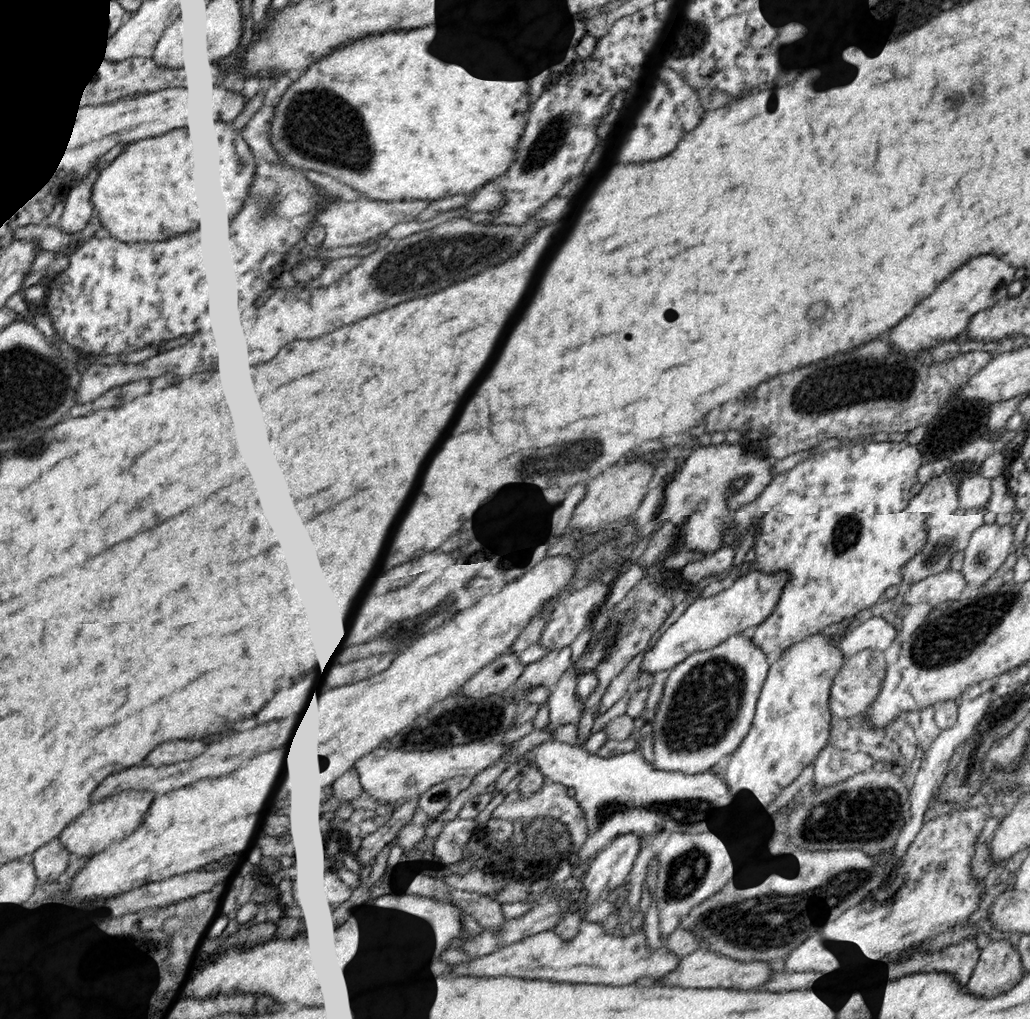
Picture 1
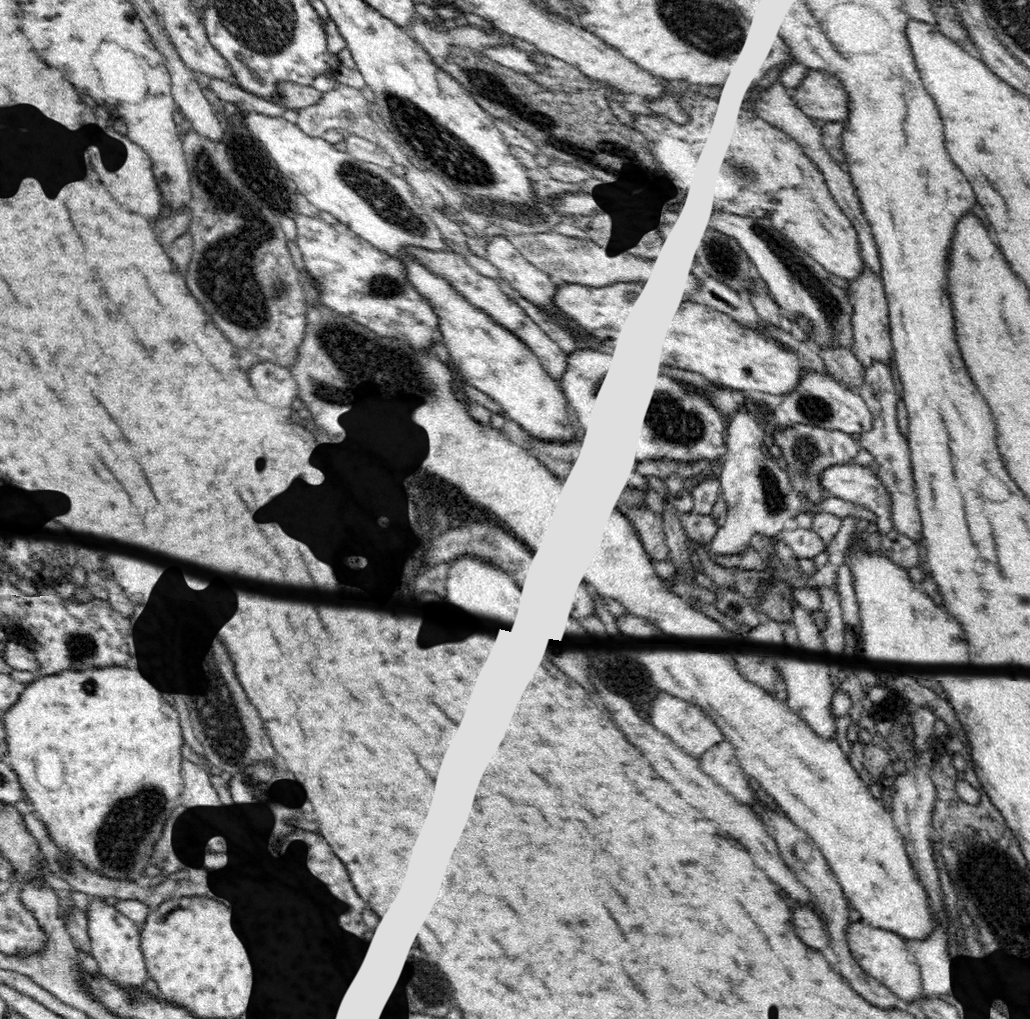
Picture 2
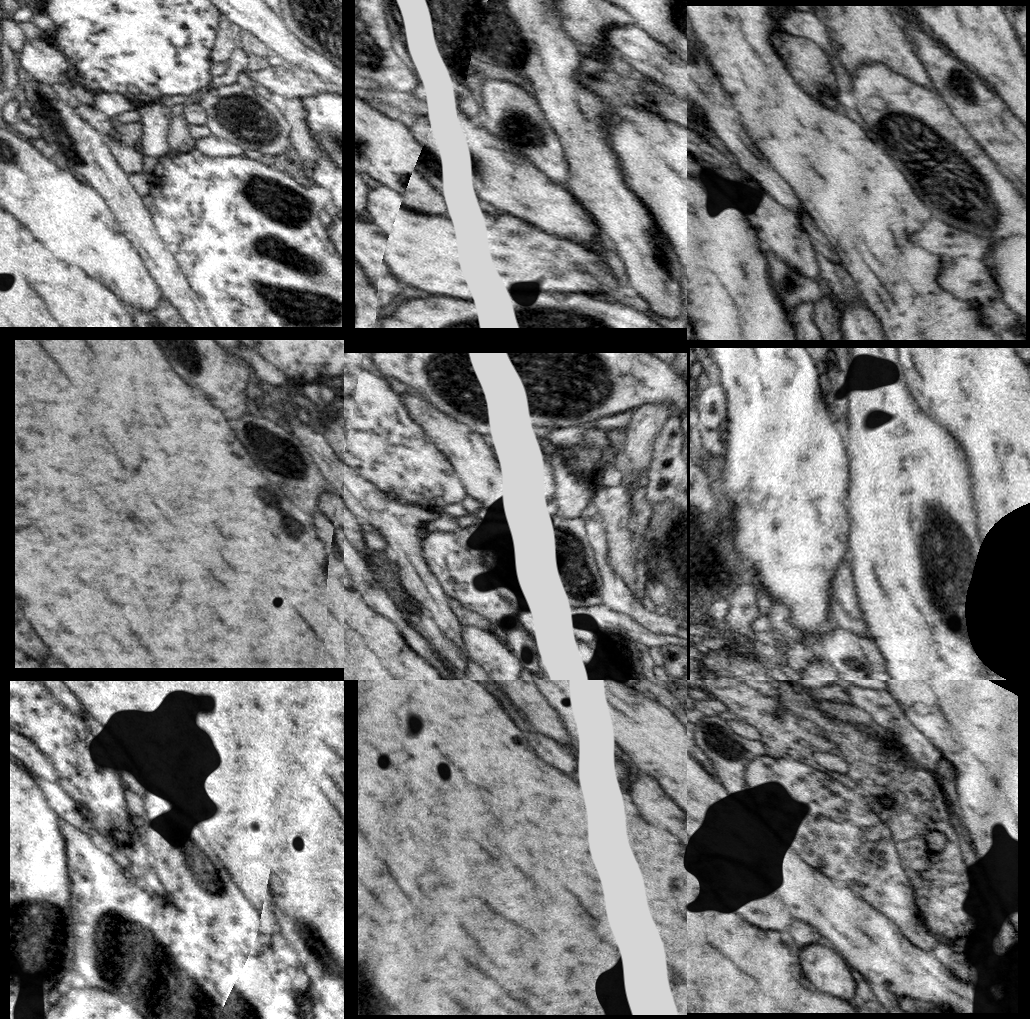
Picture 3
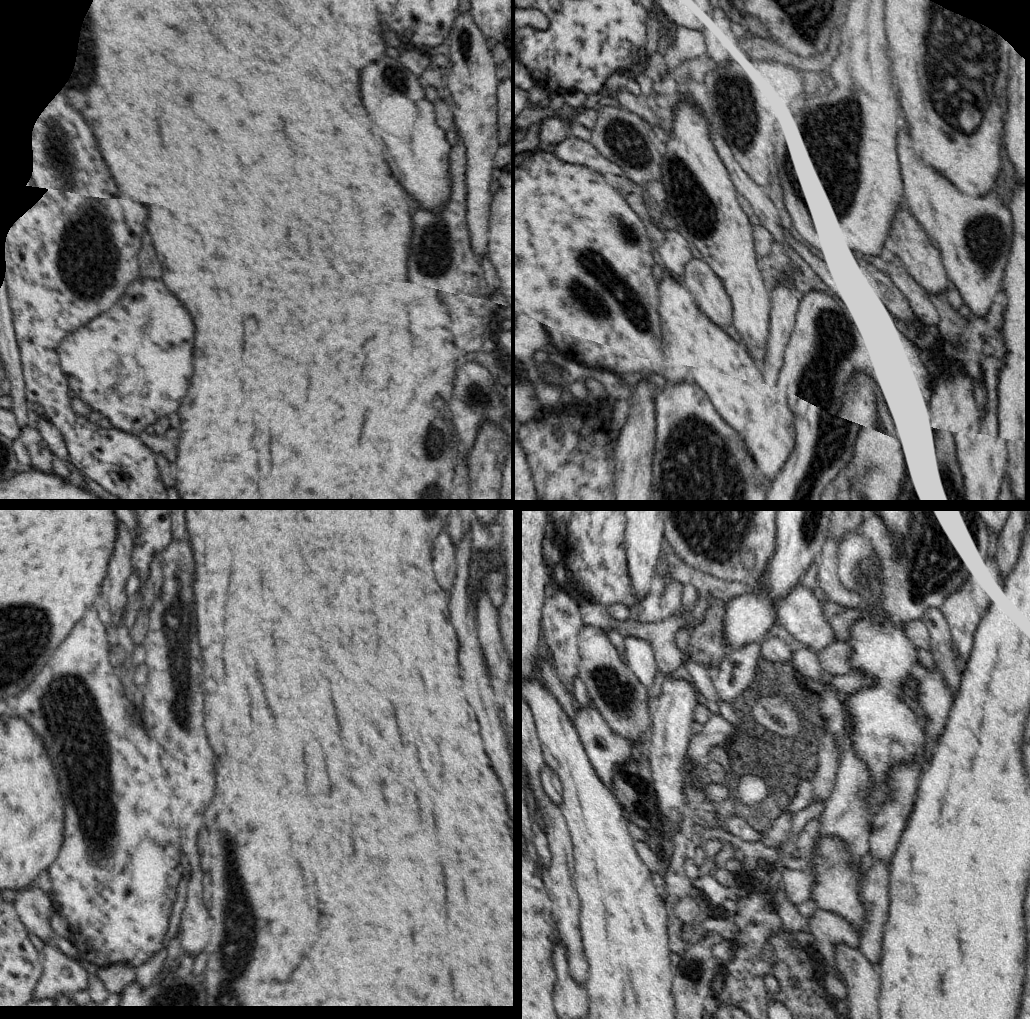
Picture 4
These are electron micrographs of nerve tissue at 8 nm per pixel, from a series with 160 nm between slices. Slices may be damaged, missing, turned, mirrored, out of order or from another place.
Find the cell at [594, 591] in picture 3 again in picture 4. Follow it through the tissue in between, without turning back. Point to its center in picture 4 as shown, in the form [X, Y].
[614, 690]

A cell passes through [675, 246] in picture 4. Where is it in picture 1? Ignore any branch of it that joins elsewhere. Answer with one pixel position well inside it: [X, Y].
[875, 634]

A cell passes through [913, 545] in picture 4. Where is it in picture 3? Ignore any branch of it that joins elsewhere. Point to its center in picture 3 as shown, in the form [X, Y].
[787, 284]

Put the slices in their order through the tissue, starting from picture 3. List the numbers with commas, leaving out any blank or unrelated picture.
3, 4, 1, 2

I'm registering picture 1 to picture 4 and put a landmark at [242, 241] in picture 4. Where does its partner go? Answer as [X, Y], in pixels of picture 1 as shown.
[777, 163]

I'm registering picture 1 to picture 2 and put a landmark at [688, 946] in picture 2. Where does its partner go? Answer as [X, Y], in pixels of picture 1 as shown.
[138, 659]

